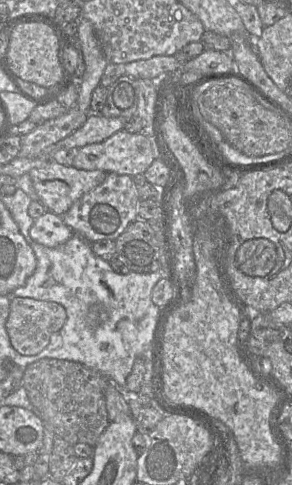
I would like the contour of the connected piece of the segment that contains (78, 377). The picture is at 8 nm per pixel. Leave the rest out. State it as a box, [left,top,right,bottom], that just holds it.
[21,358,115,447]

